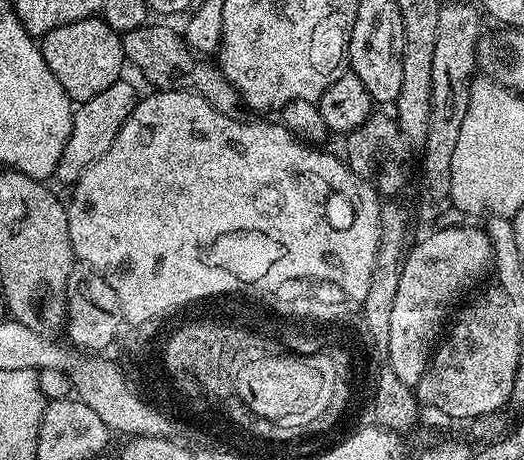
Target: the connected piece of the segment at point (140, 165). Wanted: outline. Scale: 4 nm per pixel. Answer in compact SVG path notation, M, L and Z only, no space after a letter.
M154 90L149 94L151 96L143 95L135 104L128 122L124 122L120 134L116 134L116 142L112 142L112 146L108 146L108 150L95 164L88 166L88 170L84 170L82 177L72 186L71 192L74 193L71 194L70 200L68 199L66 210L68 214L68 234L70 235L75 257L85 267L98 272L104 278L104 282L108 282L108 286L112 286L112 290L118 292L118 296L121 296L122 309L126 317L134 321L144 320L148 316L166 312L166 309L174 308L175 305L186 303L186 301L190 300L190 297L202 296L209 292L227 292L230 289L242 289L248 295L251 292L266 292L266 288L270 288L270 284L278 284L278 280L290 280L290 276L322 276L322 280L334 280L334 284L342 284L342 288L345 288L344 292L350 292L350 296L354 296L354 300L364 302L364 298L368 298L368 286L372 282L372 270L376 262L376 250L380 238L380 206L383 203L373 184L368 184L365 180L362 180L352 171L350 165L343 162L339 157L338 161L336 157L329 156L326 152L318 152L322 150L317 147L307 147L281 122L275 122L275 124L241 124L241 119L220 114L220 110L216 110L208 102L204 102L204 98L200 98L197 92L160 92Z

